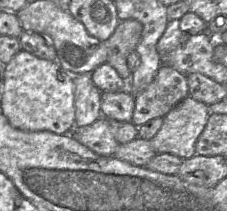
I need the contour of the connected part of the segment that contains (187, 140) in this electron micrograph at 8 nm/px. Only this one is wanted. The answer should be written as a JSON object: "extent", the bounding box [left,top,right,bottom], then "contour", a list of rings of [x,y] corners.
{"extent":[149,96,210,159],"contour":[[[187,96],[174,106],[164,117],[159,131],[149,141],[156,154],[169,153],[182,159],[189,159],[196,155],[195,145],[205,128],[210,115],[209,106],[191,96]]]}

